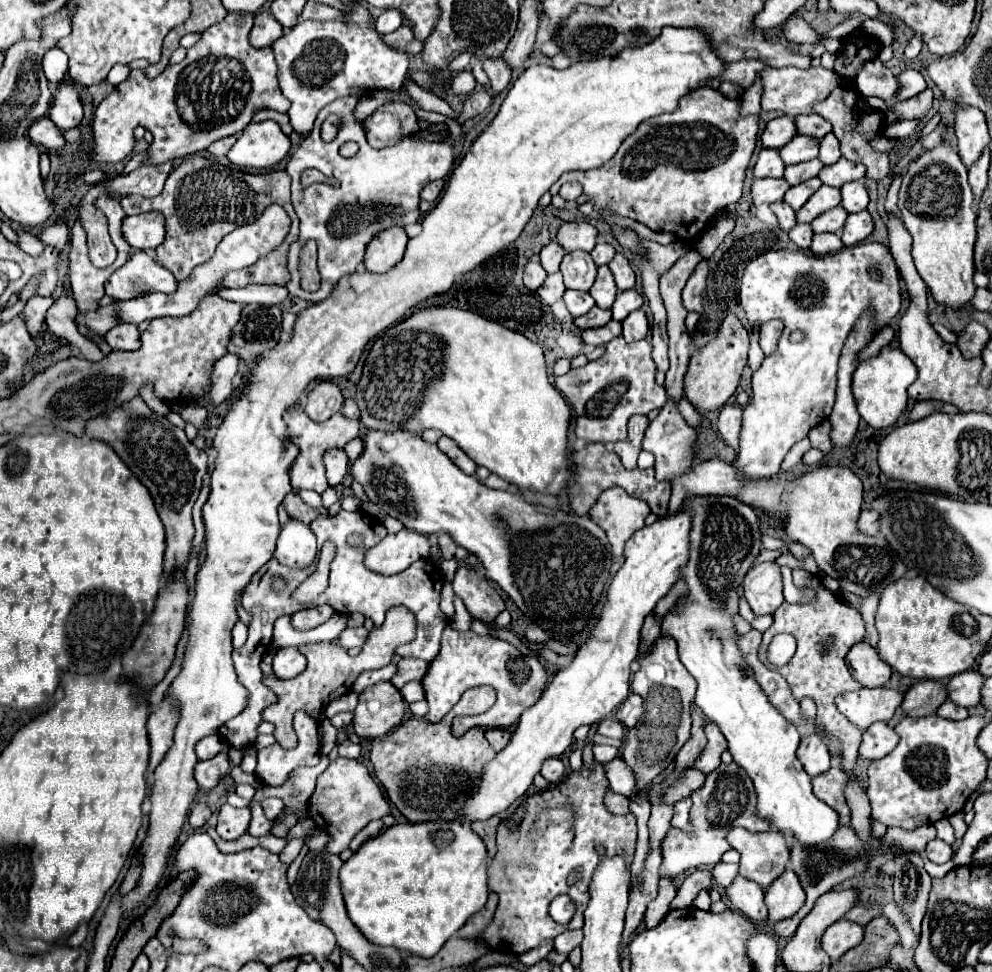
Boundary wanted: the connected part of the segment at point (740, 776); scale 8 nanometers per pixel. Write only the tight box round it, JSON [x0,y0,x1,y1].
[661,761,771,877]

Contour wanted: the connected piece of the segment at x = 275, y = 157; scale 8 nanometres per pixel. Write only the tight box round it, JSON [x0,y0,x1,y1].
[227,121,291,169]

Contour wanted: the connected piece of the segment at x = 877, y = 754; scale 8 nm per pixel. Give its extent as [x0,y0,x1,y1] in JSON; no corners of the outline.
[859,723,899,761]

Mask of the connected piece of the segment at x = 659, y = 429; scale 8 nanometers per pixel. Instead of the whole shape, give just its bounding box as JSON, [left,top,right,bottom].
[643,401,697,481]

